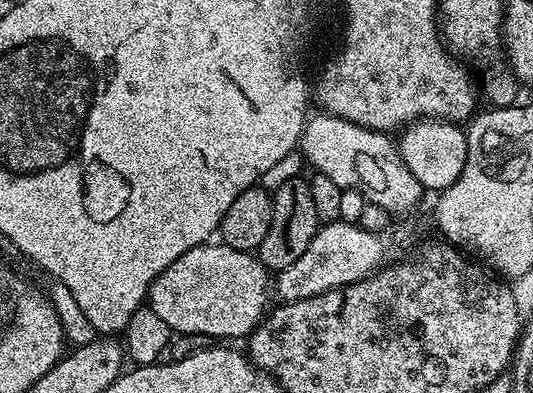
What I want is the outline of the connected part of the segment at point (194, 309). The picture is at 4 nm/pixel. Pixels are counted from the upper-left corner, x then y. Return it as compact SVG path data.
M207 242L180 254L168 270L164 270L150 284L148 306L163 322L168 322L171 333L204 335L218 342L234 342L237 336L249 337L262 323L271 307L272 276L254 252L241 252L221 242Z

